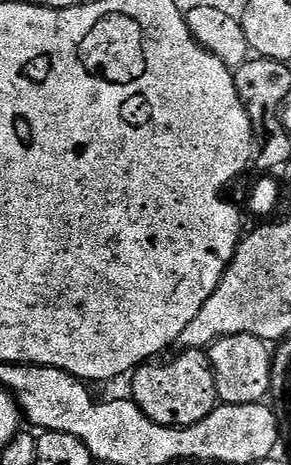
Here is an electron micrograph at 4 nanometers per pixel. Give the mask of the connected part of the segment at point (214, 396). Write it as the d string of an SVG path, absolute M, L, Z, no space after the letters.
M189 349L180 354L176 361L171 361L160 369L143 367L134 374L136 385L133 400L146 417L153 419L159 425L172 427L196 425L220 404L210 356L197 349Z

